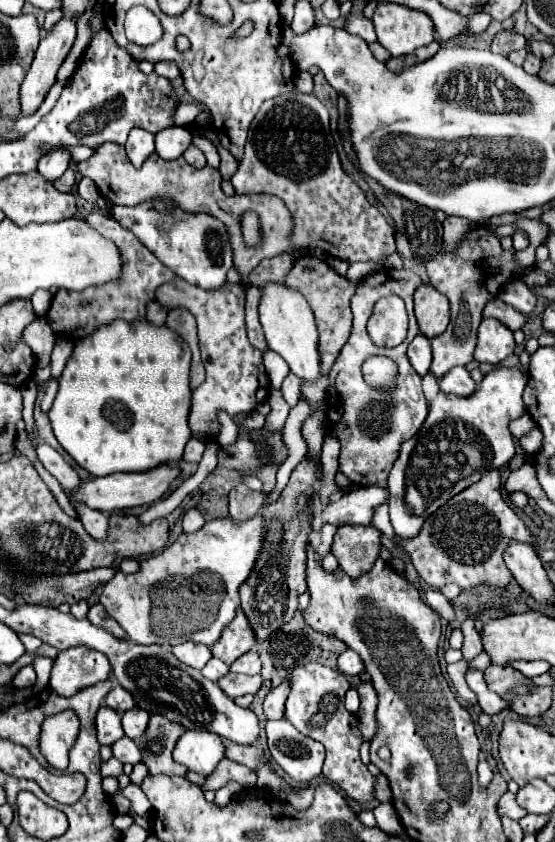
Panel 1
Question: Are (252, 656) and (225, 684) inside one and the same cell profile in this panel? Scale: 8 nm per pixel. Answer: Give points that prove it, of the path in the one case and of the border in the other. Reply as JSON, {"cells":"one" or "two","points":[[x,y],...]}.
{"cells":"two","points":[[229,672],[235,672],[236,674],[245,674],[250,676],[261,675]]}

